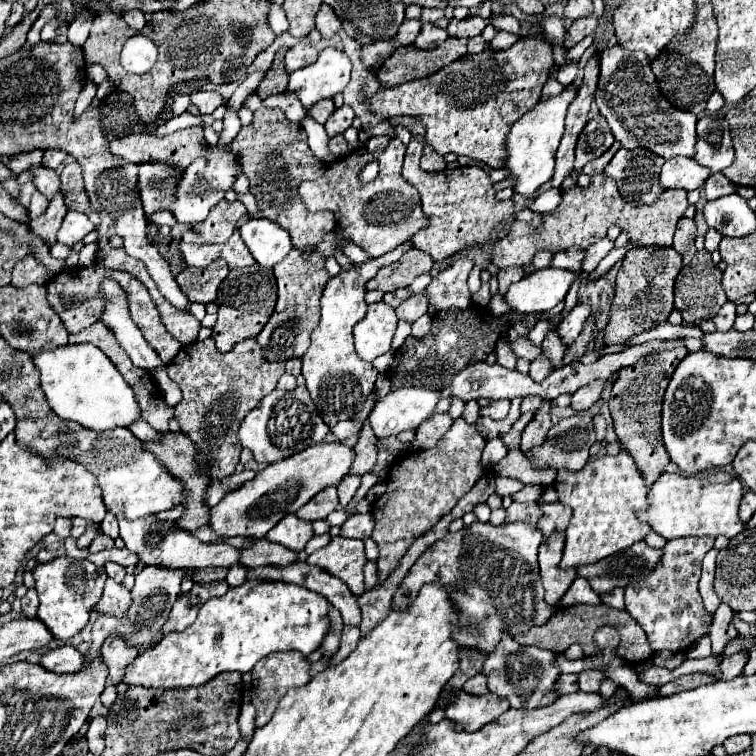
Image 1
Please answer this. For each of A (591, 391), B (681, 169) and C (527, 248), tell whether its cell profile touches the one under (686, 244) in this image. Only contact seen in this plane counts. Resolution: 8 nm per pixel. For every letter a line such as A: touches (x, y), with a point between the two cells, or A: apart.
A: apart
B: apart
C: touches (674, 231)

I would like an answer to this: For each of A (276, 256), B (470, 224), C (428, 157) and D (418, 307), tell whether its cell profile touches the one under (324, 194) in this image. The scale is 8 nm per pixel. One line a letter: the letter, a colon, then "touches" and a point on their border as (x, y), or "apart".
A: apart
B: touches (417, 191)
C: apart
D: apart

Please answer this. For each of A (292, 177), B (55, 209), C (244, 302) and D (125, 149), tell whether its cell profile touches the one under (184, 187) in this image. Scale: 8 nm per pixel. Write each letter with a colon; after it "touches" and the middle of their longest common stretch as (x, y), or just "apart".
A: touches (236, 156)
B: apart
C: apart
D: touches (196, 159)

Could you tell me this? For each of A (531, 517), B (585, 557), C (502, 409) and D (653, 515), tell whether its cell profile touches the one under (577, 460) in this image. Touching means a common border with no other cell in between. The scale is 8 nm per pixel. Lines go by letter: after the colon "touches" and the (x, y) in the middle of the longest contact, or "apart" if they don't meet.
A: apart
B: touches (575, 470)
C: apart
D: apart

